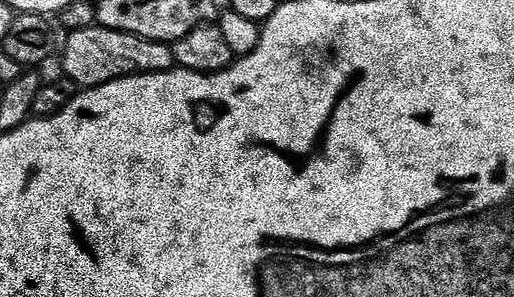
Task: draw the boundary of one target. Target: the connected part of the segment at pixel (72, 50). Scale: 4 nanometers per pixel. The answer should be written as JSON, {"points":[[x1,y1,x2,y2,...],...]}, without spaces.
{"points":[[95,24,90,29,69,33,66,38,61,65,65,68,66,75,75,84,81,85,77,87,82,90,98,89,121,77,135,77,138,73,165,73,175,65,172,44,143,39,127,31,105,29]]}

